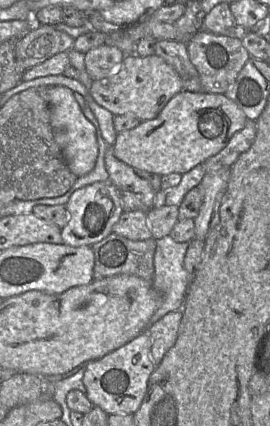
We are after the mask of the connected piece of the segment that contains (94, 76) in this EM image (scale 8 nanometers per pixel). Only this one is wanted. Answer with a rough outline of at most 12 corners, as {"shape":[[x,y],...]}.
{"shape":[[104,43],[84,54],[86,72],[103,80],[125,56]]}

